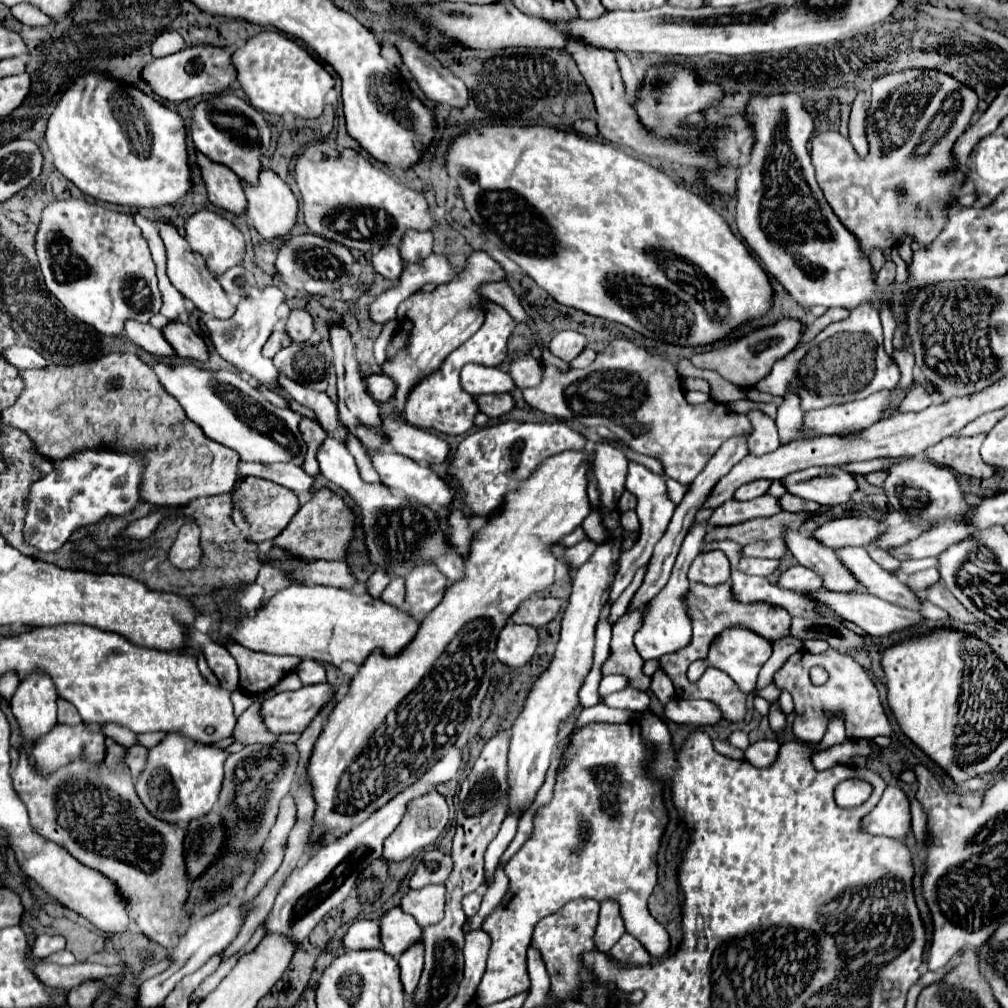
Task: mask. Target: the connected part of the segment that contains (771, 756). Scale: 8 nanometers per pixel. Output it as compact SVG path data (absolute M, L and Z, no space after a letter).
M777 740L757 741L744 751L744 759L754 767L770 767L778 757L778 749L780 749L780 743Z

